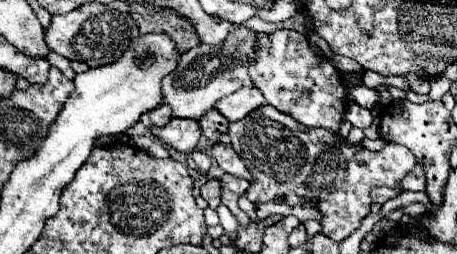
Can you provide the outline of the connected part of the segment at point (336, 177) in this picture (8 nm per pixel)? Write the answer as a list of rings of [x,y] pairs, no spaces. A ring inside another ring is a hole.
[[[263,104],[247,114],[247,118],[229,124],[229,136],[231,146],[253,174],[253,182],[245,192],[245,198],[253,204],[277,202],[289,192],[295,192],[301,200],[325,200],[343,184],[347,160],[363,150],[361,144],[351,144],[331,130],[307,128],[269,104]]]

